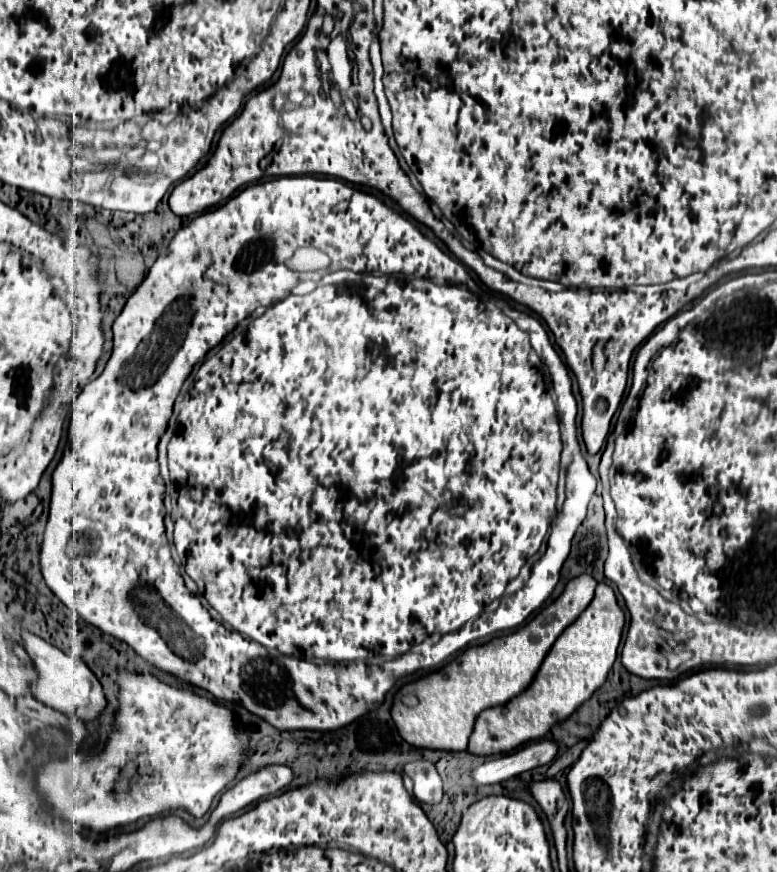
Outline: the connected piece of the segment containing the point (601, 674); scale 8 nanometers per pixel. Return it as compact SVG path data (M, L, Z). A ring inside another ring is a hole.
M598 583L592 603L556 639L528 689L504 705L506 713L494 713L490 707L478 715L468 751L474 755L508 753L528 741L542 739L556 721L570 717L606 681L616 659L622 627L624 611L618 607L614 591L606 583Z

